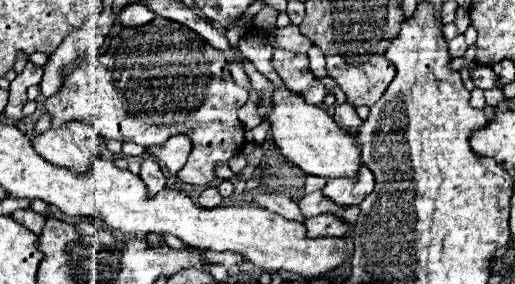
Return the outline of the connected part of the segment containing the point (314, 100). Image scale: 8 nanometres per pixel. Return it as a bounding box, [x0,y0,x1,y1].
[302,80,326,106]

